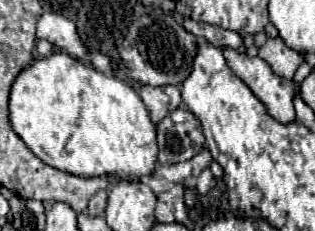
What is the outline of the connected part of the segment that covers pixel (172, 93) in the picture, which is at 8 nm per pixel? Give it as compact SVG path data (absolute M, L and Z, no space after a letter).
M141 86L139 96L143 98L151 120L157 124L161 122L169 112L177 110L181 104L181 94L179 94L179 86Z

